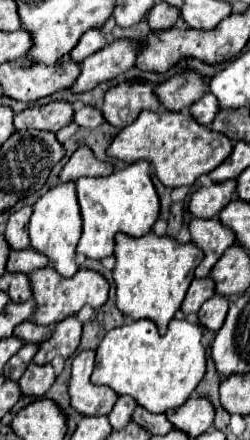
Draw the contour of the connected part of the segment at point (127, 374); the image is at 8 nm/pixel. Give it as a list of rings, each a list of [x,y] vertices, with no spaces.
[[[133,320],[113,328],[101,340],[91,380],[93,384],[107,384],[119,394],[133,396],[137,404],[155,414],[179,408],[203,380],[207,370],[201,338],[203,328],[189,320],[171,320],[169,330],[163,336],[153,320]]]

